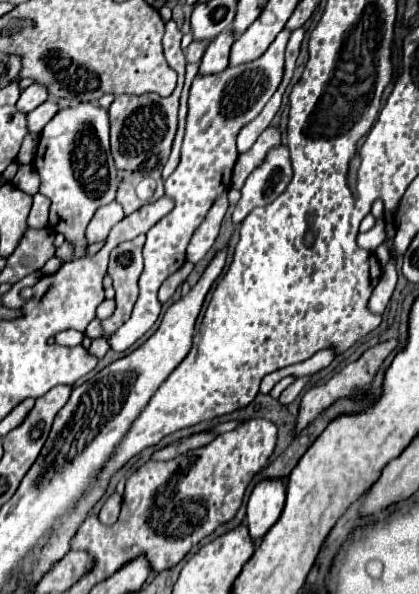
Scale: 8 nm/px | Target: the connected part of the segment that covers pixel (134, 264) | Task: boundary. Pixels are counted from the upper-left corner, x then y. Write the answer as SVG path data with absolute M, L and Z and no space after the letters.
M140 234L134 240L120 243L110 252L108 274L114 280L116 290L116 310L110 318L102 320L102 328L106 334L118 330L132 314L132 308L138 300L138 278L142 274L142 250L146 240L145 234Z

